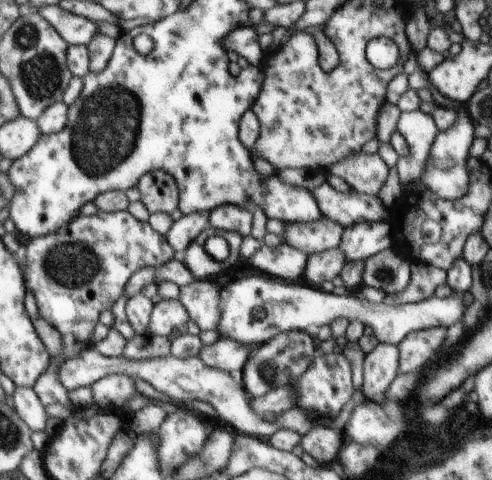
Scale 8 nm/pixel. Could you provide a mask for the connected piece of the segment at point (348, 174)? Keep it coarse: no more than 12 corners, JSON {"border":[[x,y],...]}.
{"border":[[360,152],[324,172],[356,192],[377,194],[389,167],[378,153]]}

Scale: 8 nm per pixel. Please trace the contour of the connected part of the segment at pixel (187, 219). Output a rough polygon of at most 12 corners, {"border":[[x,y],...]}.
{"border":[[205,212],[183,215],[166,233],[180,256],[208,226]]}

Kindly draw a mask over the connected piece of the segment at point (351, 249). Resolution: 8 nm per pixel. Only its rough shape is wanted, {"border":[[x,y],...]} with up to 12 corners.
{"border":[[362,221],[343,229],[347,263],[392,247],[391,223]]}

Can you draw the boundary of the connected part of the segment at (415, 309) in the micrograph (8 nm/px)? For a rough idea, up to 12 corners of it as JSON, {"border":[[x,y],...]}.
{"border":[[282,279],[223,288],[220,338],[254,349],[361,320],[380,343],[450,328],[469,295],[390,306]]}

